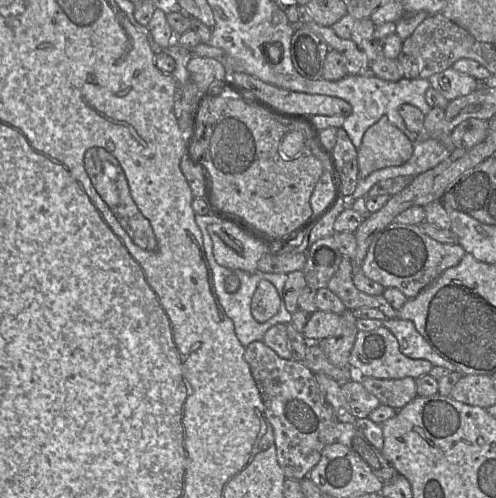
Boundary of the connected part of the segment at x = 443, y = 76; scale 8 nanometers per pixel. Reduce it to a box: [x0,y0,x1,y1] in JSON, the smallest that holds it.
[428,67,477,101]

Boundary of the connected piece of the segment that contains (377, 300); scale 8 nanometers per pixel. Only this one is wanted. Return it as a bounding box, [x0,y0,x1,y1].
[327,258,397,319]

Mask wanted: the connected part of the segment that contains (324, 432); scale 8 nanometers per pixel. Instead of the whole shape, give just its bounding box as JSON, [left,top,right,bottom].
[244,341,338,481]

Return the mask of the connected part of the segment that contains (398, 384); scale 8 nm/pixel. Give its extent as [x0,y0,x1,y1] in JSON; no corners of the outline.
[359,377,418,410]

